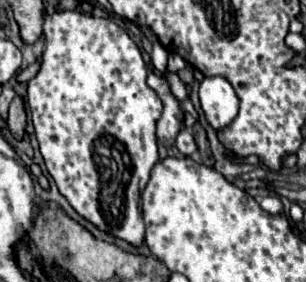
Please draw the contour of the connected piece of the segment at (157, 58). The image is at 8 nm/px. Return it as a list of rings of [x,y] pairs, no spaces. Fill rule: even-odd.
[[[154,43],[154,45],[152,45],[152,55],[150,55],[150,59],[152,59],[152,65],[154,65],[160,73],[164,73],[164,71],[166,71],[168,51],[166,51],[160,43]]]

